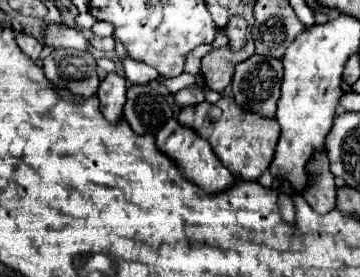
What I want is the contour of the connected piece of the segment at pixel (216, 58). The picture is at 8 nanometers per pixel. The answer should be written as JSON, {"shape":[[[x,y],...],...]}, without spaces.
{"shape":[[[248,44],[244,52],[236,52],[236,54],[230,52],[230,48],[218,48],[206,54],[202,58],[202,74],[204,74],[206,86],[216,92],[222,92],[232,82],[234,66],[252,54],[254,54],[252,44]]]}

